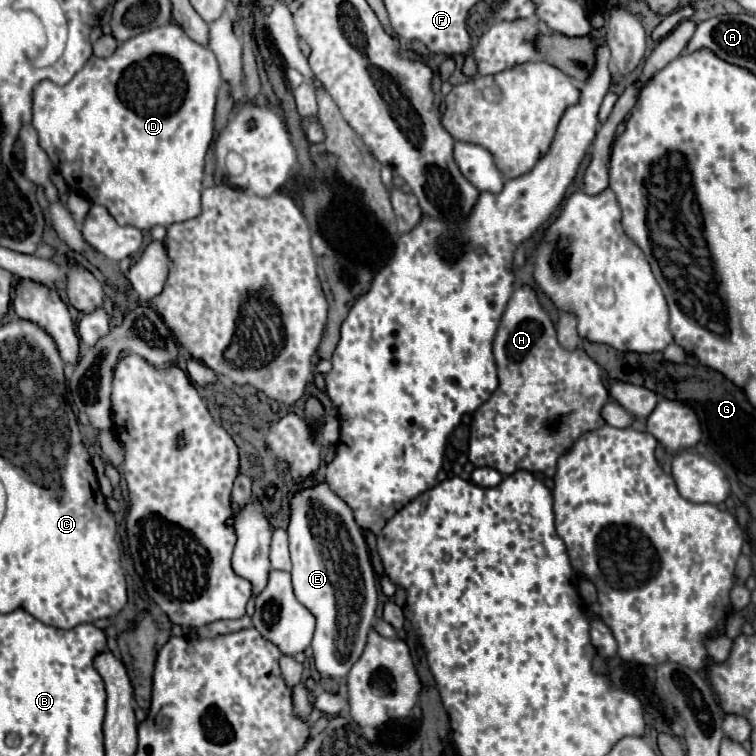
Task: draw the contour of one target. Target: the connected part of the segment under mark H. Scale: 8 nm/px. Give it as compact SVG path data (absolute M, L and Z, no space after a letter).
M521 286L513 292L493 342L493 356L497 362L499 386L491 398L475 410L471 422L469 440L469 460L475 466L489 466L509 476L517 470L545 472L545 476L555 474L557 458L585 432L601 428L605 422L601 418L601 406L607 402L609 394L601 382L599 366L585 354L583 348L567 352L559 346L555 328L547 312L537 302L531 286Z

